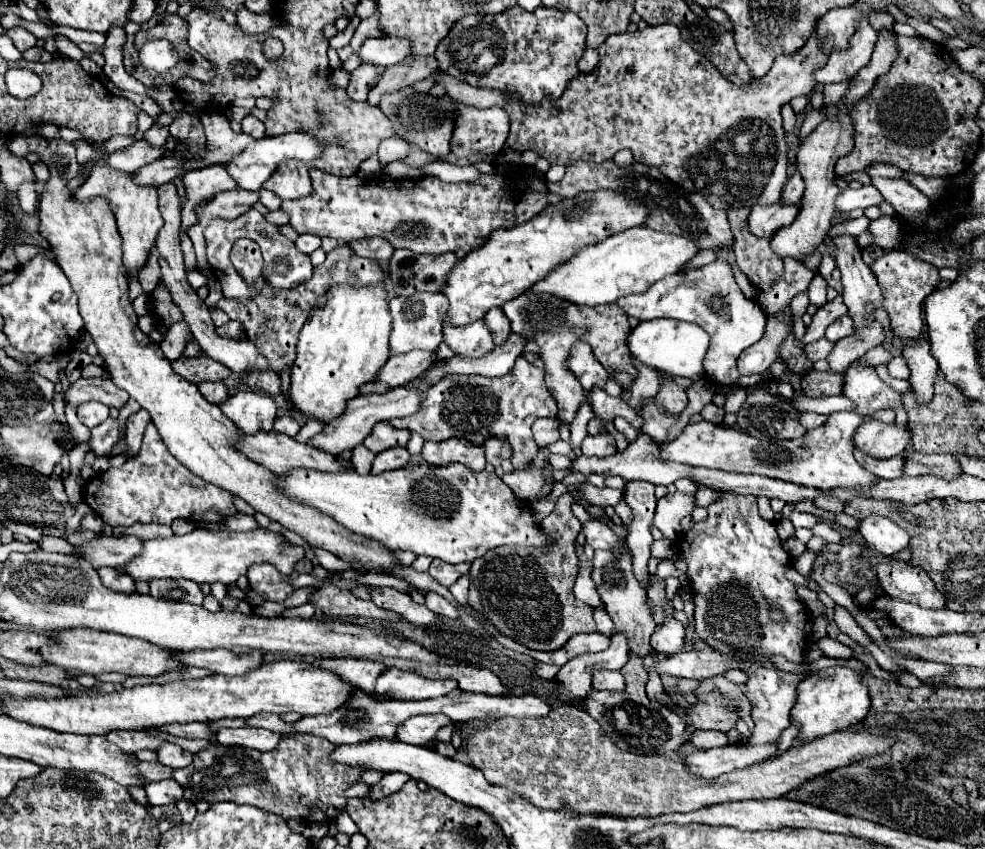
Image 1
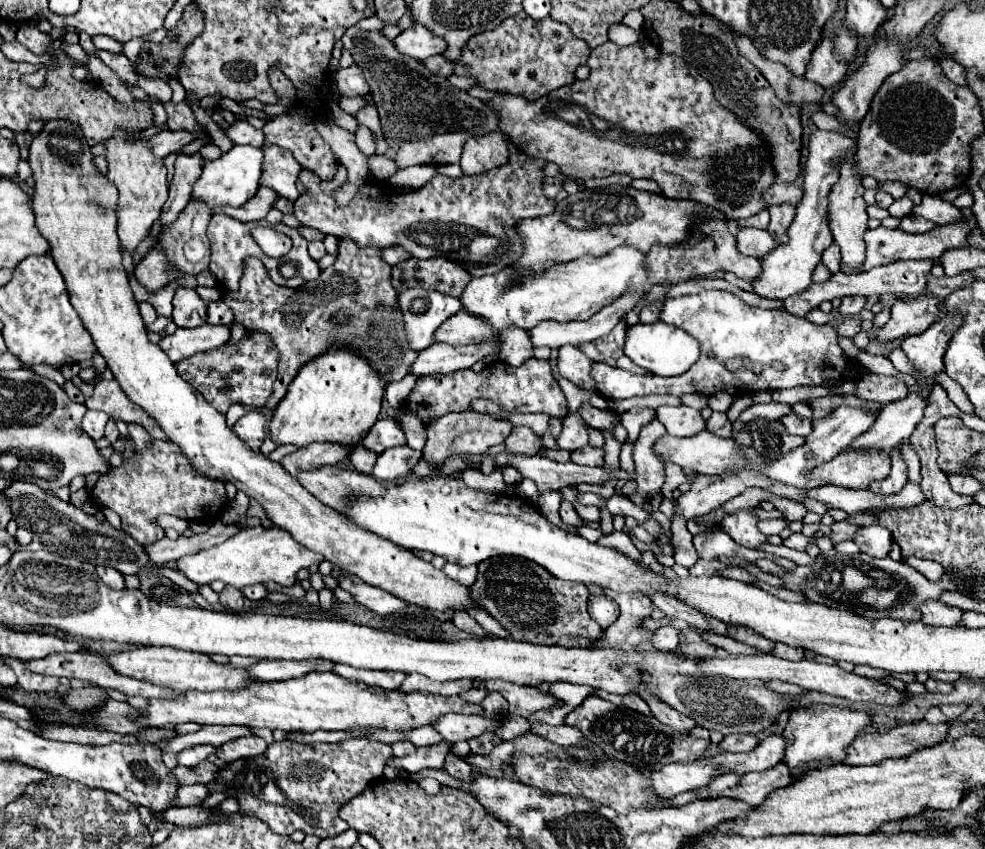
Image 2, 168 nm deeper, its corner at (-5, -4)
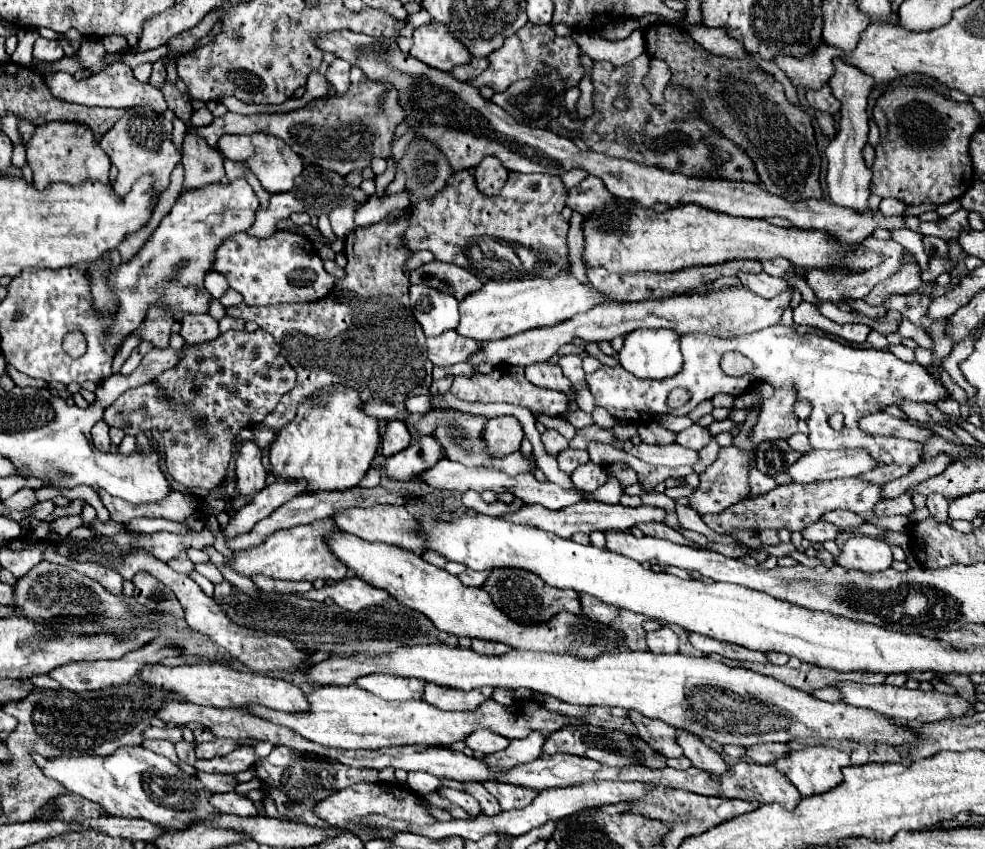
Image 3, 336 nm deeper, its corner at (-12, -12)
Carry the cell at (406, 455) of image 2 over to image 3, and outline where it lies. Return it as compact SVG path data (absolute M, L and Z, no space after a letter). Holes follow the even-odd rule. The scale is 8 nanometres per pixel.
M426 435L420 443L412 441L410 447L386 459L386 475L394 481L410 481L420 473L434 467L440 459L440 445L432 435Z

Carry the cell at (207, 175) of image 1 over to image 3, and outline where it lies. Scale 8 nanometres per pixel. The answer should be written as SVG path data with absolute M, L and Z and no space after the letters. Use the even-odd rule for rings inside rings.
M150 307L142 327L140 327L140 335L142 339L150 341L154 347L164 349L168 347L168 339L170 339L170 327L174 325L174 317L170 309L162 309L162 307Z

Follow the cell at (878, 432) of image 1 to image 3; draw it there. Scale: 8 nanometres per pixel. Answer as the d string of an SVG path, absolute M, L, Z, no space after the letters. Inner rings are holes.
M846 477L846 479L832 479L826 483L788 483L778 485L776 489L768 491L766 495L760 495L758 499L744 499L742 503L730 507L724 513L718 515L704 515L704 523L716 531L716 533L730 533L734 529L788 529L788 531L802 531L810 523L818 521L824 513L834 509L848 509L852 513L858 513L866 519L866 523L872 523L880 529L892 529L906 533L910 521L906 516L878 517L874 515L874 505L882 499L882 485L878 483L866 483L862 477Z

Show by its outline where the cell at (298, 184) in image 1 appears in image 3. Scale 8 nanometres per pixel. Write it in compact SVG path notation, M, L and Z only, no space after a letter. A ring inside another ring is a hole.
M256 133L252 135L252 143L256 147L256 153L246 163L258 177L260 185L268 193L290 191L294 187L294 179L304 169L302 159L290 147L286 147L282 139L272 135Z

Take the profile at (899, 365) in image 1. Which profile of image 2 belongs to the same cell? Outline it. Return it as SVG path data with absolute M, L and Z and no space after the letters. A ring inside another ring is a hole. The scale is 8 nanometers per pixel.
M865 375L857 381L857 397L867 399L867 401L879 401L879 403L891 403L905 399L909 389L897 381L895 377L887 375Z

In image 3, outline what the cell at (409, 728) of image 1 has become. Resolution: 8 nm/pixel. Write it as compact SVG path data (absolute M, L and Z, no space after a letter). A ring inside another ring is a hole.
M474 731L474 735L468 735L464 739L466 747L482 753L496 753L508 747L508 739L502 739L502 735L494 735L492 731Z

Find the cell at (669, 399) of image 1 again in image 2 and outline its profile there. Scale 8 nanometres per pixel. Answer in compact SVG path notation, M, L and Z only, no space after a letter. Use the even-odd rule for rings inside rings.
M687 405L659 407L657 419L663 423L667 433L673 437L693 437L705 429L705 421L703 421L701 413Z

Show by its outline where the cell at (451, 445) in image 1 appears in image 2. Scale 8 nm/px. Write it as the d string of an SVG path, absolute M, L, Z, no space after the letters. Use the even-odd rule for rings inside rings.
M475 411L451 413L451 415L445 415L445 417L427 425L427 443L423 447L423 457L431 465L437 467L439 463L443 463L443 459L447 459L447 455L451 455L451 451L479 455L479 453L485 453L489 447L503 443L511 431L513 431L513 425L509 421L493 419L487 413L475 413ZM473 425L479 425L479 429Z

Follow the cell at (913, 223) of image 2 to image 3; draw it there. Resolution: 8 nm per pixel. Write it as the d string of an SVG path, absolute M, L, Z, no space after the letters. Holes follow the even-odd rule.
M962 207L956 213L948 215L946 219L940 219L938 223L920 223L918 233L924 237L928 237L928 235L942 237L948 241L948 239L956 239L958 233L966 227L968 227L968 211Z

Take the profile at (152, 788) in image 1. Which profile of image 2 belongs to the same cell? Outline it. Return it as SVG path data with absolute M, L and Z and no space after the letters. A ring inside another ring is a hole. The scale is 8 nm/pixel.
M187 785L179 787L177 799L173 799L173 805L177 807L191 807L191 805L201 805L209 795L207 785Z

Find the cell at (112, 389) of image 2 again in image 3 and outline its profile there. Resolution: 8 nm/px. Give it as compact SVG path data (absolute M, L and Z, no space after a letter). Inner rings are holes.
M262 329L248 333L248 331L226 331L222 335L218 335L214 341L210 343L202 343L198 347L188 349L182 359L178 361L176 367L172 367L170 371L164 371L162 375L156 377L156 383L160 387L164 387L166 395L174 397L180 403L188 405L190 413L182 413L174 407L162 405L156 399L156 385L154 383L146 383L140 387L134 387L126 393L122 393L106 411L104 411L104 421L110 427L118 427L122 429L126 435L138 435L138 433L146 433L152 435L152 431L158 431L162 435L162 443L164 443L164 455L166 455L166 467L168 473L182 485L186 487L200 487L200 489L214 489L218 487L228 471L228 463L230 463L230 445L232 439L236 437L236 433L240 429L244 429L250 423L262 423L264 417L278 405L280 397L284 393L290 391L290 387L294 387L296 381L296 373L290 367L290 363L282 357L278 343L274 341L274 337ZM192 415L200 415L206 419L208 429L206 435L200 433L194 423L192 423Z

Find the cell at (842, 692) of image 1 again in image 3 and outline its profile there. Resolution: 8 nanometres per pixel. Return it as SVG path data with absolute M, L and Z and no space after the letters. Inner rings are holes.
M806 745L778 759L776 767L792 781L802 797L830 791L834 783L842 783L842 767L852 765L844 751L824 745Z

